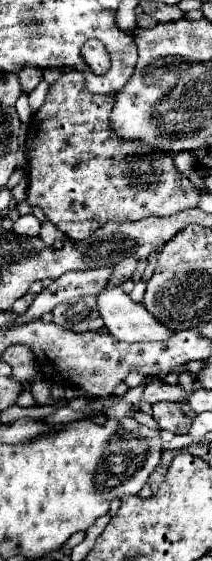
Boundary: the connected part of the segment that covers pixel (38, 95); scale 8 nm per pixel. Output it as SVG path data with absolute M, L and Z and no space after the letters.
M41 80L39 86L29 94L29 104L31 104L33 112L37 112L43 106L43 102L47 98L47 92L49 92L49 84L45 80Z

